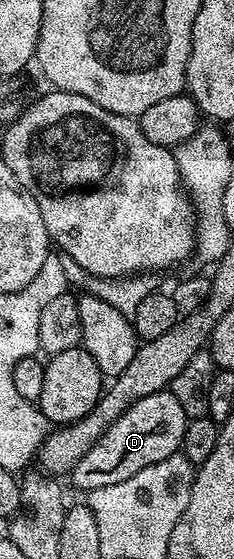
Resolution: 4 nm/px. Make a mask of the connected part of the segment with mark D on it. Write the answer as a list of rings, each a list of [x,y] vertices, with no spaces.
[[[172,391],[147,394],[147,398],[139,398],[119,417],[105,435],[75,465],[71,473],[73,484],[82,490],[99,486],[115,486],[115,482],[123,482],[131,478],[131,474],[139,474],[147,466],[155,466],[155,462],[163,462],[167,458],[178,455],[187,417],[183,406],[175,402]]]

